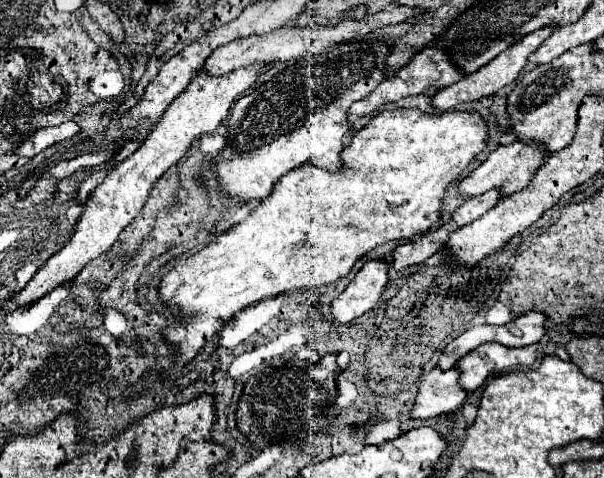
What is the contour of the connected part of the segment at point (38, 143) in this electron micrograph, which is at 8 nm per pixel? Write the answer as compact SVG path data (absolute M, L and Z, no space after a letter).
M67 121L67 123L57 125L57 127L39 129L39 131L35 131L25 143L19 145L17 155L21 155L21 157L35 157L35 155L41 153L43 149L47 149L47 147L51 147L51 145L55 145L55 143L61 143L61 141L65 141L65 139L75 137L79 131L81 131L81 127L79 127L75 121Z

